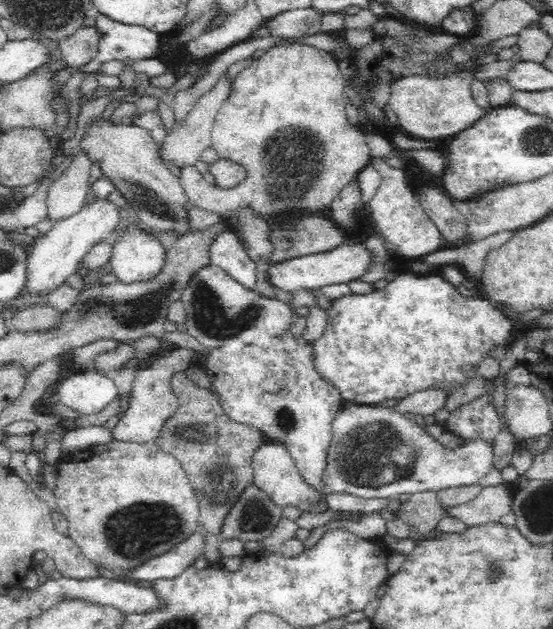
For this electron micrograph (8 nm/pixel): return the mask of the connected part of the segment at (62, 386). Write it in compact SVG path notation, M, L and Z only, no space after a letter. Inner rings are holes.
M93 366L70 374L55 386L59 402L82 414L98 413L118 394L111 374Z

